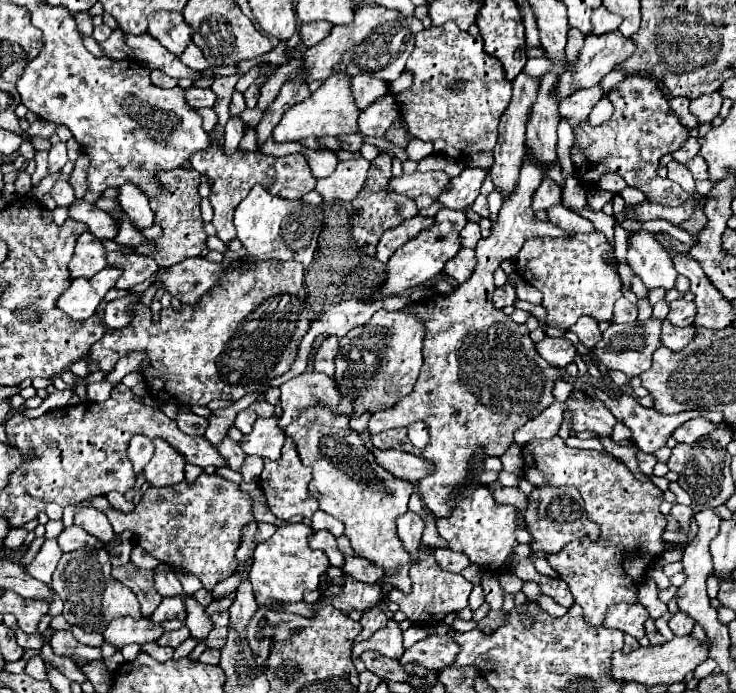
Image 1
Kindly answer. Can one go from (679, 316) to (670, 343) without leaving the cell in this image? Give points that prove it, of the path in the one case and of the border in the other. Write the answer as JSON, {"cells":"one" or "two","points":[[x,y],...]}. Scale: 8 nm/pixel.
{"cells":"two","points":[[667,318],[673,325],[675,325],[676,328],[684,329],[694,324]]}

